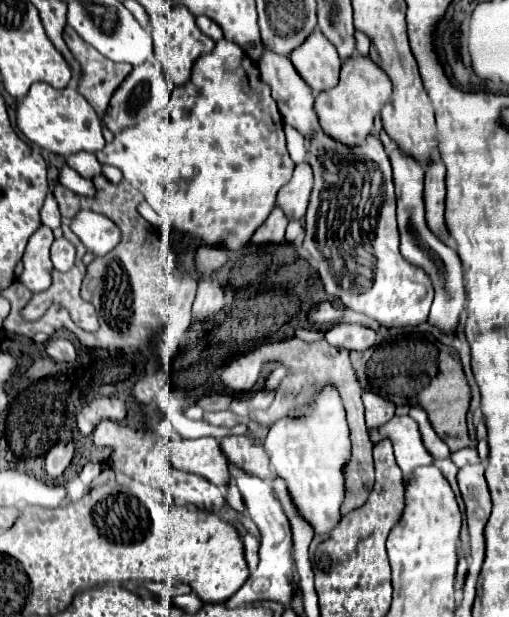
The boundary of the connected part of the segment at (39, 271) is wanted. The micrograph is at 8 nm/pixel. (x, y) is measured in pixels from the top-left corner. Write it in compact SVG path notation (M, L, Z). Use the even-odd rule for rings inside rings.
M40 226L28 240L28 246L22 256L24 272L20 274L20 282L32 292L42 292L50 286L50 247L54 242L54 235L48 226Z

